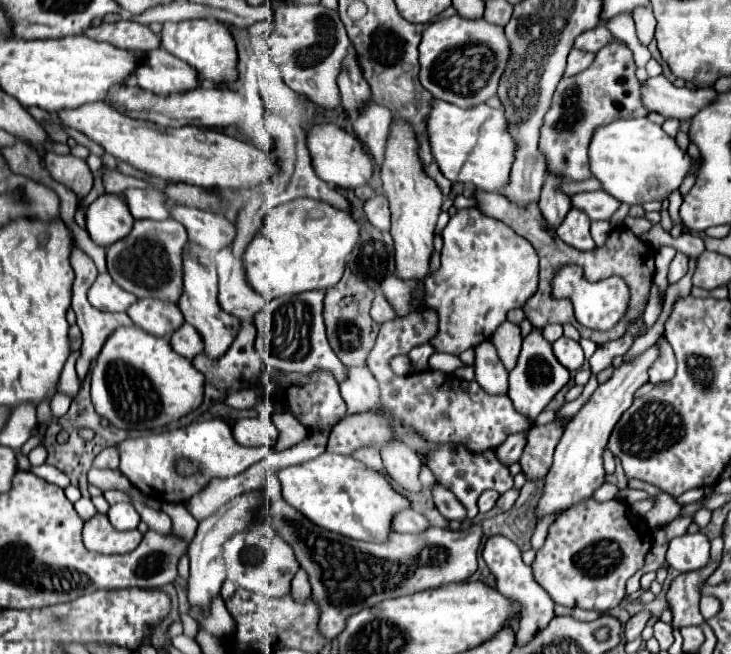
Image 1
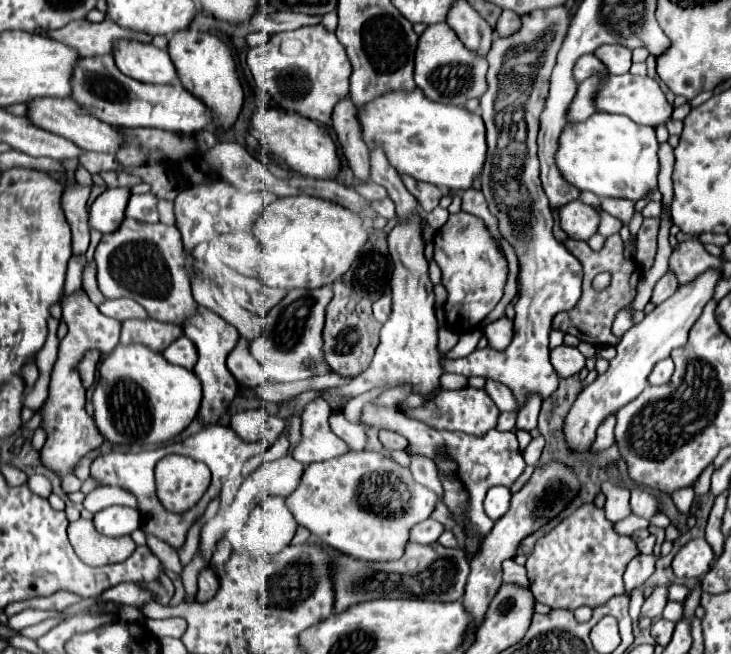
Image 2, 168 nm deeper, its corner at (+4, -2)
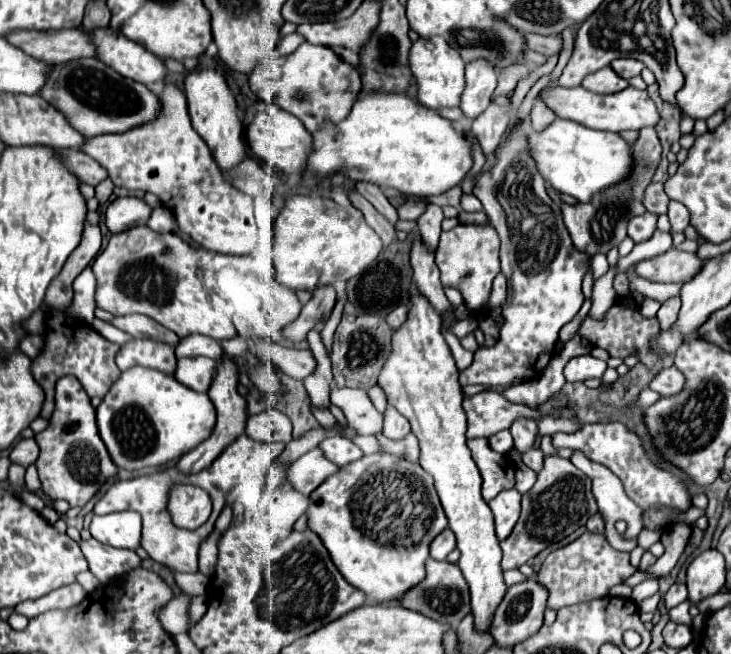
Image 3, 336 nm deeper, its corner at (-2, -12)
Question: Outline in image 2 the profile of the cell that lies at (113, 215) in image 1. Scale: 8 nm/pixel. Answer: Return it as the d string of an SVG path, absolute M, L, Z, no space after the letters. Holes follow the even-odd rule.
M106 188L90 206L90 226L102 234L118 230L124 220L124 206L128 204L128 188Z

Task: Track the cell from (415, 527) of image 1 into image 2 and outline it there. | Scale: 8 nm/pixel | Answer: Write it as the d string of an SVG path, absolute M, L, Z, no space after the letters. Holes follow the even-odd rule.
M424 520L420 524L416 524L412 528L412 534L410 534L410 540L412 542L420 542L420 544L432 544L438 540L438 536L444 532L444 526L438 524L436 520Z

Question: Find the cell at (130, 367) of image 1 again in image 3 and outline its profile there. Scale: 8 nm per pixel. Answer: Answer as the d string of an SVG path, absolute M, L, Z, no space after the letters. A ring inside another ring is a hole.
M134 366L114 382L110 392L104 396L102 404L96 410L98 418L98 430L100 438L104 440L114 464L124 470L142 470L148 466L164 466L180 456L184 456L194 444L200 444L210 436L210 428L214 428L214 404L210 404L210 398L206 394L198 394L186 386L182 386L174 376L168 376L164 372Z

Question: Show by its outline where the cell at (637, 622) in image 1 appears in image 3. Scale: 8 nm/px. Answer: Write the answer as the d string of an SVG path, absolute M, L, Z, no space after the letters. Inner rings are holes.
M672 584L670 590L668 590L666 596L664 596L664 606L666 606L666 610L672 610L672 608L678 606L680 602L684 602L686 598L688 598L686 584Z

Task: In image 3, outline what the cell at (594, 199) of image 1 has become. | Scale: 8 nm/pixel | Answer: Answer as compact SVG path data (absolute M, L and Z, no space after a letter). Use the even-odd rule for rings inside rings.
M644 212L640 216L634 216L630 222L628 222L628 236L640 244L640 242L646 242L652 238L654 230L656 230L656 214L652 212Z

